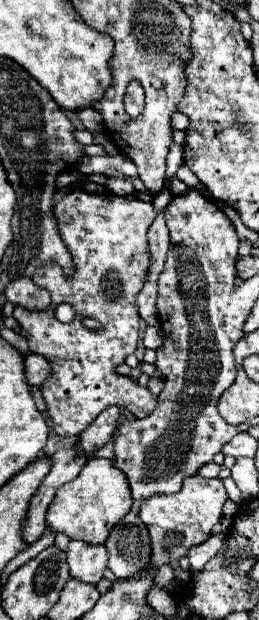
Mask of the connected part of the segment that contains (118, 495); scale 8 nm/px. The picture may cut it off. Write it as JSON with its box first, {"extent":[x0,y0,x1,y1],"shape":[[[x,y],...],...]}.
{"extent":[47,458,133,544],"shape":[[[91,458],[75,480],[59,488],[47,510],[47,524],[55,532],[65,532],[69,538],[103,544],[111,528],[131,510],[131,504],[133,498],[127,476],[117,470],[109,458]]]}

